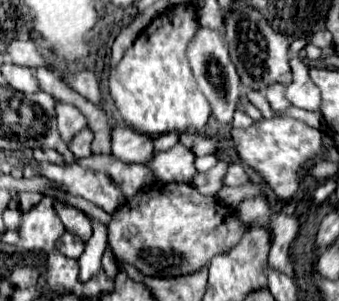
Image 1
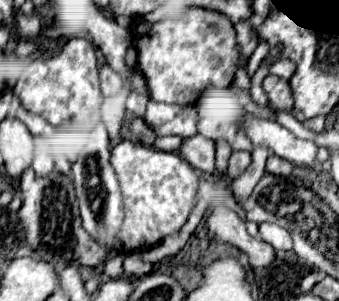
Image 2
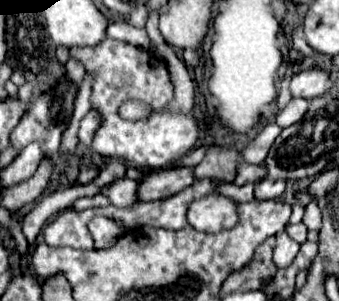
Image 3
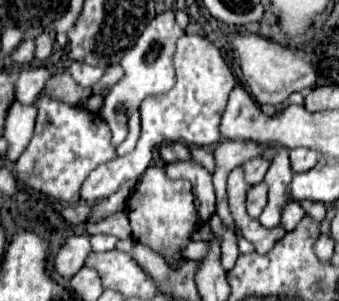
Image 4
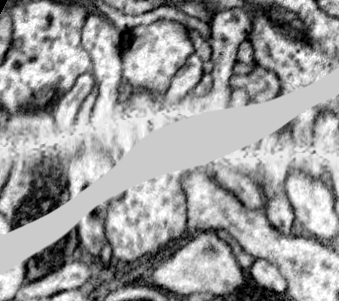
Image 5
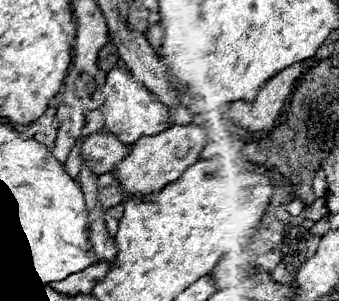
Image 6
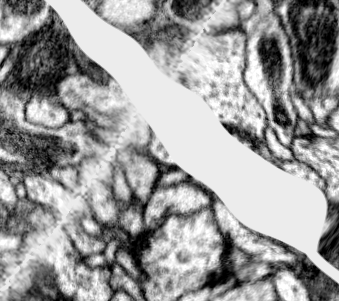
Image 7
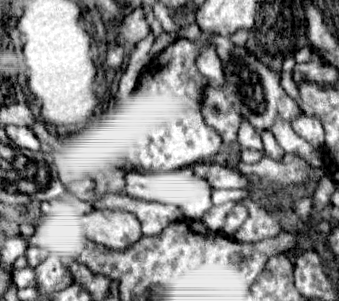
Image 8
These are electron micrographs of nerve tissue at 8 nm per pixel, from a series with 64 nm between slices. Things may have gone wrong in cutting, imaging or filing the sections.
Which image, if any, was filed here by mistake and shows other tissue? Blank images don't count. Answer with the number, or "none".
6

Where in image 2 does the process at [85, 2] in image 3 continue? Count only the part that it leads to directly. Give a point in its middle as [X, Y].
[27, 282]

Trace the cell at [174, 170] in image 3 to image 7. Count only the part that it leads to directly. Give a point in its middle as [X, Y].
[141, 172]

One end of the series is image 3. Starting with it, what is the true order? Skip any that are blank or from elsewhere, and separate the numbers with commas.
3, 8, 1, 2, 7, 4, 5

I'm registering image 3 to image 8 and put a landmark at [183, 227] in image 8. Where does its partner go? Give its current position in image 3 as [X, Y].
[148, 226]

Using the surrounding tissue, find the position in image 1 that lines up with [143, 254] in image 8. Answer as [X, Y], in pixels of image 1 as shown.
[127, 214]

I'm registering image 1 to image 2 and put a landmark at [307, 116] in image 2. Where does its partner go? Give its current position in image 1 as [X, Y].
[38, 203]

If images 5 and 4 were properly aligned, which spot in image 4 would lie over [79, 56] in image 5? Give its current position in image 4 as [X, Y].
[97, 160]

